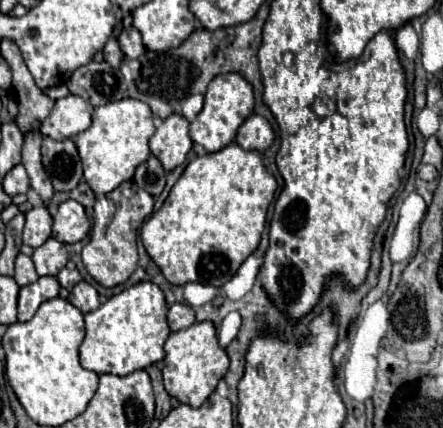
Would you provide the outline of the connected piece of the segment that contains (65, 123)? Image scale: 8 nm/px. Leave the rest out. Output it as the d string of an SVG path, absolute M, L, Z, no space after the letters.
M68 94L58 98L50 116L42 124L42 136L50 136L54 140L68 140L90 126L92 106L84 102L80 96Z

